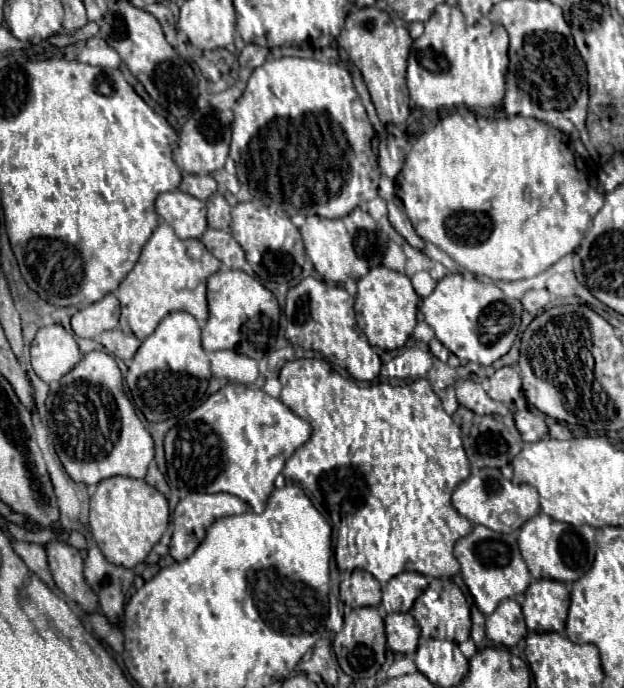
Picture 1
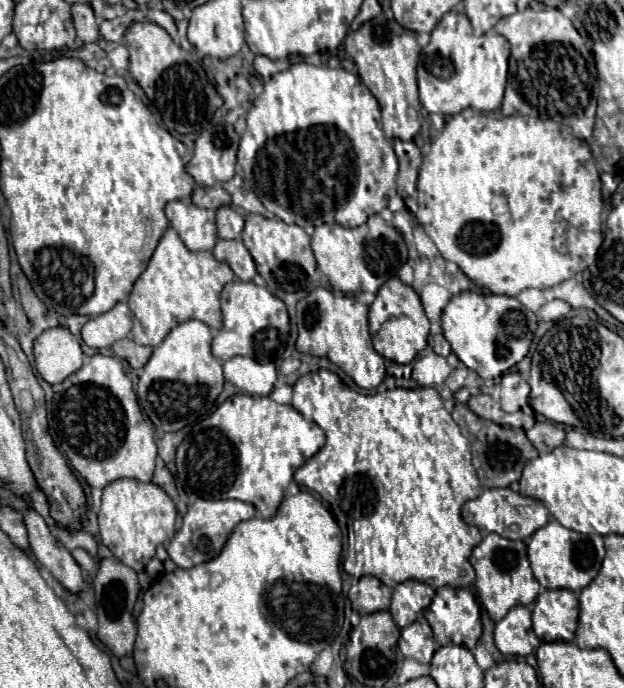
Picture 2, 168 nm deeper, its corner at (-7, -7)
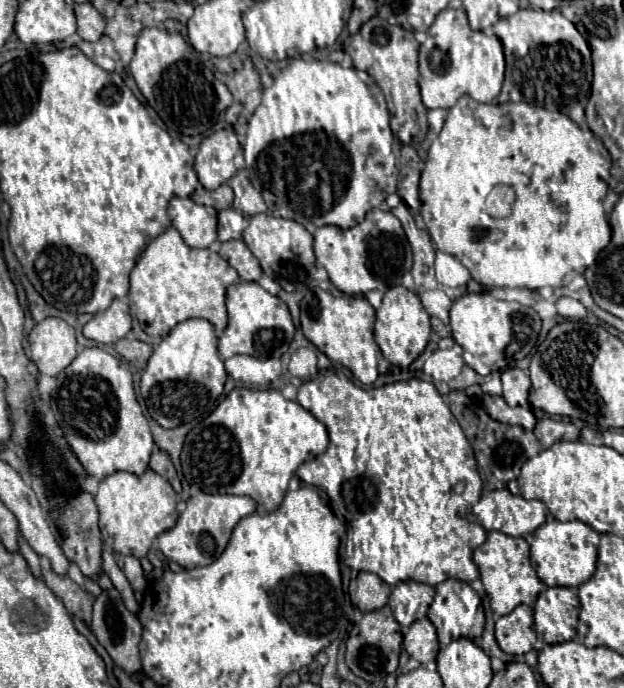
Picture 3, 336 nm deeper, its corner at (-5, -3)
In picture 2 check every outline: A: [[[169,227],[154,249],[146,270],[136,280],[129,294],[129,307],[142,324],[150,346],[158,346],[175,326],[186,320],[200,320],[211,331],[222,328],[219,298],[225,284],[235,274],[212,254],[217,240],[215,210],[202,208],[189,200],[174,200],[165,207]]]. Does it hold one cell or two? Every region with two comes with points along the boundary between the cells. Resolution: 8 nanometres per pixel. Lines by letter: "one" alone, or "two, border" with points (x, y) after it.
A: two, border (169, 227), (177, 233), (181, 241), (190, 249), (211, 251)

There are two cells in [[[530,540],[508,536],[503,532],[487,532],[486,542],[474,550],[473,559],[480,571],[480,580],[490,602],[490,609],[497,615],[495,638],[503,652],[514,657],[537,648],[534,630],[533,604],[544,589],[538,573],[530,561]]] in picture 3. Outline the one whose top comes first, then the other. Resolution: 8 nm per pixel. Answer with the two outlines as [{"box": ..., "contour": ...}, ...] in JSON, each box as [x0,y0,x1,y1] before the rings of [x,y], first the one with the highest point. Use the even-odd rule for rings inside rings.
[{"box":[473,532,544,617],"contour":[[[487,532],[486,542],[474,550],[473,559],[480,571],[480,580],[490,602],[490,609],[501,617],[519,605],[535,604],[544,589],[538,573],[530,561],[530,540],[525,537],[508,536],[503,532]]]},{"box":[495,605,537,657],"contour":[[[519,605],[509,614],[497,617],[495,638],[503,652],[514,657],[537,648],[537,634],[534,630],[534,614],[531,605]]]}]

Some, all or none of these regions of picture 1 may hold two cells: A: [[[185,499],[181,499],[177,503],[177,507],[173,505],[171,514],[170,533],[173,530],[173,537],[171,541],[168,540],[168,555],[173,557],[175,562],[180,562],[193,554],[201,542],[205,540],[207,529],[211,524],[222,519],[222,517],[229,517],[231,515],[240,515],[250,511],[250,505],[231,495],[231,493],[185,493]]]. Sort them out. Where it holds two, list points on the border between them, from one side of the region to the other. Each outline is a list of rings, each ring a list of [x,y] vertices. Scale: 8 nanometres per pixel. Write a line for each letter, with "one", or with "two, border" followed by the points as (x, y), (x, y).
A: one

